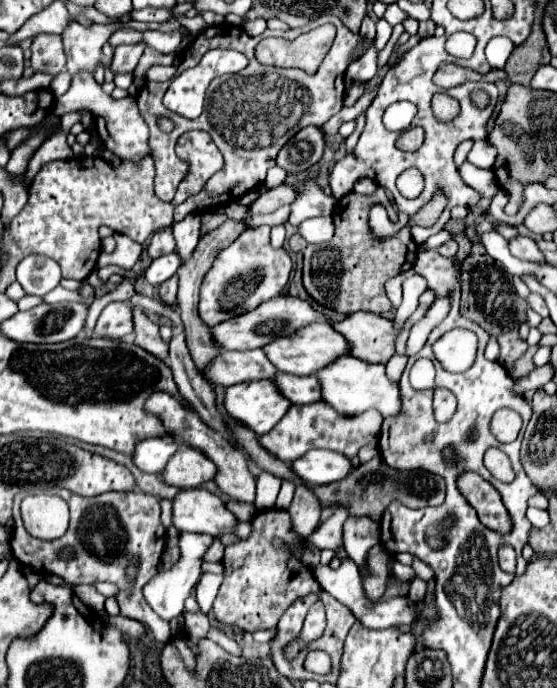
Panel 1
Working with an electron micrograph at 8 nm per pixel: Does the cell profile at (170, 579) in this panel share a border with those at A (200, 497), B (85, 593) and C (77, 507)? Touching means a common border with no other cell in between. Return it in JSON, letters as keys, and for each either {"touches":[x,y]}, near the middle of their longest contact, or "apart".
{"A":{"touches":[198,532]},"B":"apart","C":{"touches":[147,601]}}

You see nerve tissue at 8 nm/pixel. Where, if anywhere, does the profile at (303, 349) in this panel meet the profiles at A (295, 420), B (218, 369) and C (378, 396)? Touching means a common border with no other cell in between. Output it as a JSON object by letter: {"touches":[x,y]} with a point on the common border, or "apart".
{"A":"apart","B":{"touches":[269,360]},"C":{"touches":[331,363]}}

